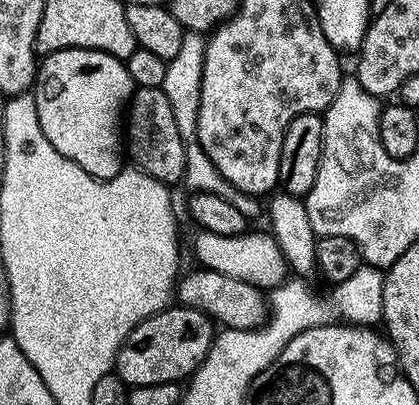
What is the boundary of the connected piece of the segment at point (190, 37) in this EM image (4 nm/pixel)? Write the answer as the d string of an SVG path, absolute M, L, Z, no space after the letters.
M185 32L182 39L182 48L178 55L170 59L165 67L165 81L163 91L166 99L170 99L170 108L174 111L174 119L178 122L178 135L182 135L182 147L186 151L186 171L183 184L189 185L192 193L223 194L226 183L220 172L210 163L206 151L198 143L198 95L202 89L202 63L204 62L205 34Z

